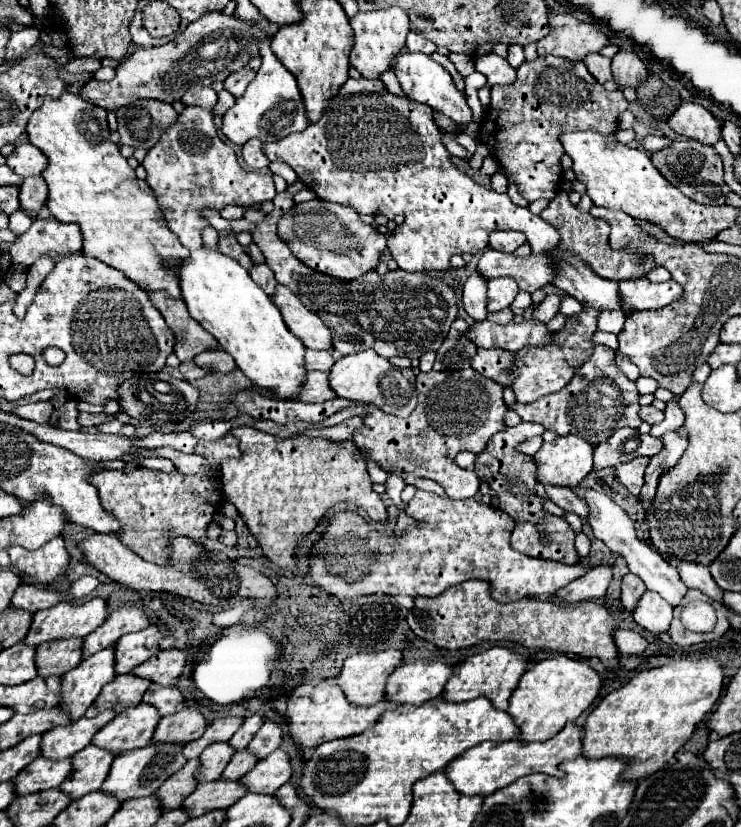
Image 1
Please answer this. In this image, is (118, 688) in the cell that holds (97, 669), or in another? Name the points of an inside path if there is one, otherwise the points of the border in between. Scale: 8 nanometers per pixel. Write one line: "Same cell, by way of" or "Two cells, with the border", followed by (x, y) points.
Two cells, with the border (84, 717), (86, 710), (96, 701), (102, 688), (117, 675)

